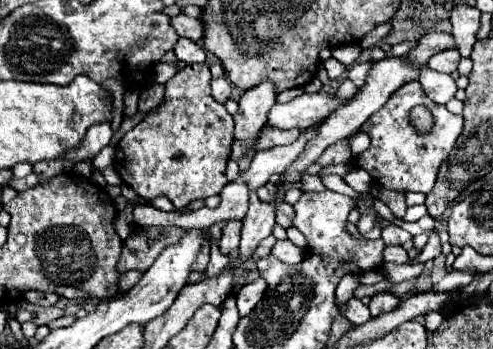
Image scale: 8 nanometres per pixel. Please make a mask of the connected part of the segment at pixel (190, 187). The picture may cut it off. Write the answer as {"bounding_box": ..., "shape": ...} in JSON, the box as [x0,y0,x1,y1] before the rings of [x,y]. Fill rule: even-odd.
{"bounding_box":[115,63,233,209],"shape":[[[207,63],[181,69],[165,83],[163,103],[119,141],[115,153],[117,173],[139,197],[155,199],[167,195],[175,209],[183,209],[195,199],[219,195],[229,183],[225,167],[233,143],[233,117],[225,105],[211,97],[209,81]]]}

